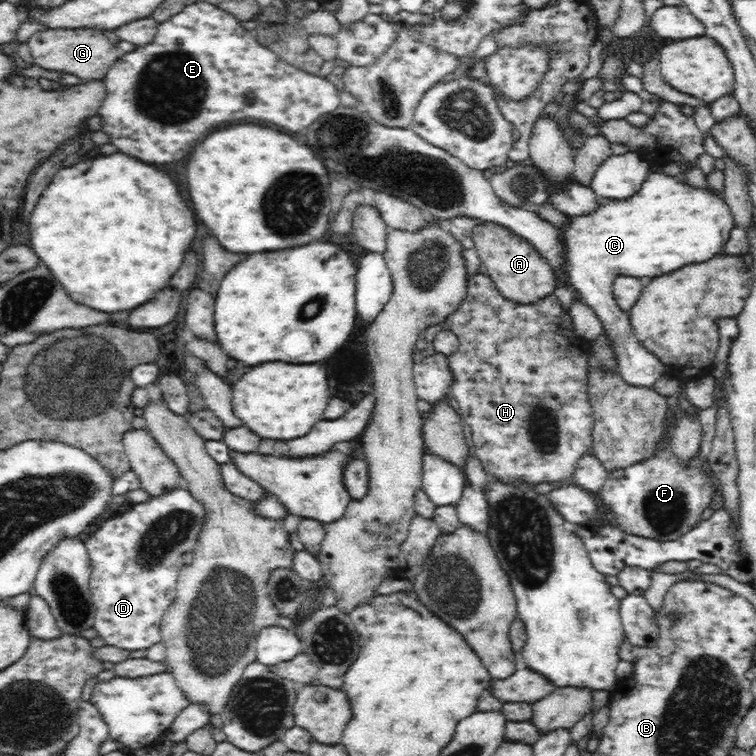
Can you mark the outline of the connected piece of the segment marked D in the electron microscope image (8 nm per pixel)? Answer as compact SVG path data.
M175 488L147 503L136 503L126 512L106 519L92 531L85 545L90 557L90 593L96 610L94 629L106 646L142 654L150 646L161 643L161 623L166 610L172 605L178 586L178 575L183 566L182 554L190 552L198 540L204 524L206 508L192 497L188 489Z

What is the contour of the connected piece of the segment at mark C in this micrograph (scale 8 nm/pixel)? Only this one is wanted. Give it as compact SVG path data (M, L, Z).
M650 172L638 194L626 200L606 198L600 200L600 206L586 216L570 216L569 228L560 229L564 243L564 273L568 274L569 286L575 288L576 294L598 315L603 324L606 348L611 348L617 358L618 372L626 383L634 386L652 388L655 382L665 378L664 364L638 340L634 334L629 313L623 311L612 301L612 285L616 277L633 276L650 278L668 274L686 266L706 262L712 256L720 254L722 246L729 240L730 232L736 227L734 217L723 195L716 191L697 188L663 172Z

